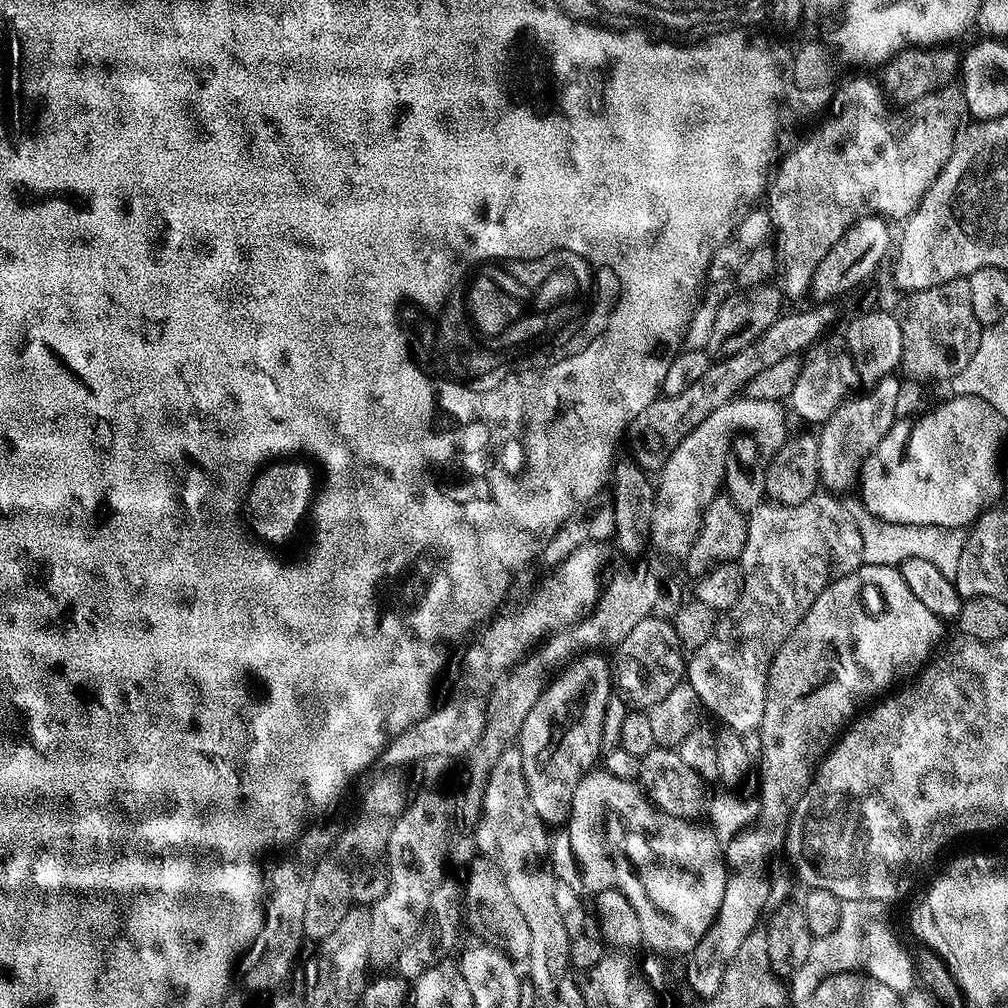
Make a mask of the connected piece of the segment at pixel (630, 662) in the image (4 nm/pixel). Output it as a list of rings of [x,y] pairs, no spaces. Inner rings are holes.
[[[659,614],[642,618],[642,622],[638,622],[638,626],[634,626],[634,630],[630,630],[630,634],[626,634],[626,638],[622,638],[622,642],[615,645],[614,652],[616,652],[617,660],[612,664],[614,688],[619,695],[621,692],[632,703],[629,705],[633,709],[647,710],[652,708],[654,702],[662,702],[662,698],[666,698],[666,694],[670,694],[670,690],[674,690],[674,686],[678,686],[685,679],[686,652],[676,633],[676,625],[671,619],[663,620]]]

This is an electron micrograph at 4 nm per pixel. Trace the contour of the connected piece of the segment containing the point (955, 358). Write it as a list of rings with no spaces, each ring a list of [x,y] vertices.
[[[967,278],[951,280],[938,286],[930,286],[926,290],[909,292],[903,297],[900,309],[894,315],[898,326],[902,328],[902,358],[900,368],[908,376],[916,380],[944,380],[951,382],[955,376],[966,370],[966,362],[974,358],[974,350],[980,345],[982,326],[978,318],[974,318],[970,306],[970,282]]]

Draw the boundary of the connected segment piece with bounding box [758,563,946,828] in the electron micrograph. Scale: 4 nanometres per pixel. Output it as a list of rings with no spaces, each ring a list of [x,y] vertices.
[[[863,563],[824,588],[808,613],[801,618],[799,626],[776,652],[768,675],[766,710],[758,729],[758,800],[772,824],[783,824],[787,828],[790,806],[802,798],[820,761],[828,755],[829,748],[845,731],[849,721],[869,702],[887,693],[900,675],[908,676],[912,671],[913,675],[923,668],[945,639],[944,628],[945,621],[926,608],[922,598],[918,598],[918,594],[914,594],[914,590],[906,584],[906,578],[902,578],[899,567],[891,564]]]

